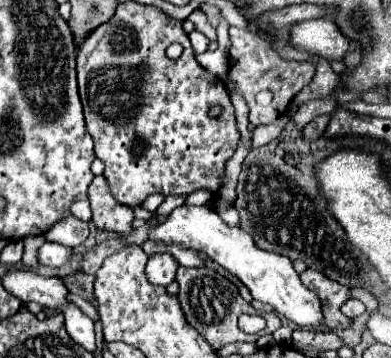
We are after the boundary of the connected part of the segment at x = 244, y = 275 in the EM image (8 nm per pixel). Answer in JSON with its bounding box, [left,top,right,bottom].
[149,204,323,328]

